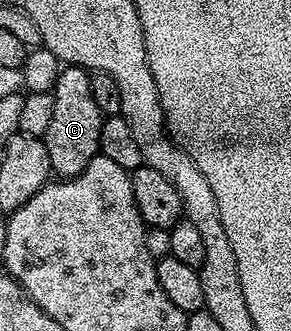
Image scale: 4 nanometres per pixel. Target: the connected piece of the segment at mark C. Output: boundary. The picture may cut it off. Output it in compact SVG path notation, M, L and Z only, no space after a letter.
M61 67L58 82L52 88L54 114L50 117L50 130L43 136L46 154L50 154L52 172L57 177L67 178L82 174L86 166L100 152L100 125L102 113L94 102L90 90L90 72L87 68Z

